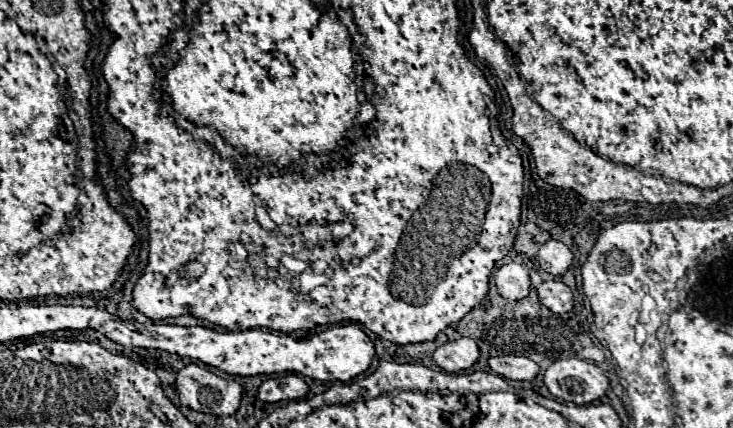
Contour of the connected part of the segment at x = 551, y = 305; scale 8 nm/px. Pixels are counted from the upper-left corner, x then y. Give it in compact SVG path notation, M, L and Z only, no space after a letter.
M548 279L548 281L544 281L538 287L538 297L540 297L540 303L546 305L556 315L572 311L572 303L574 303L572 291L560 279Z

